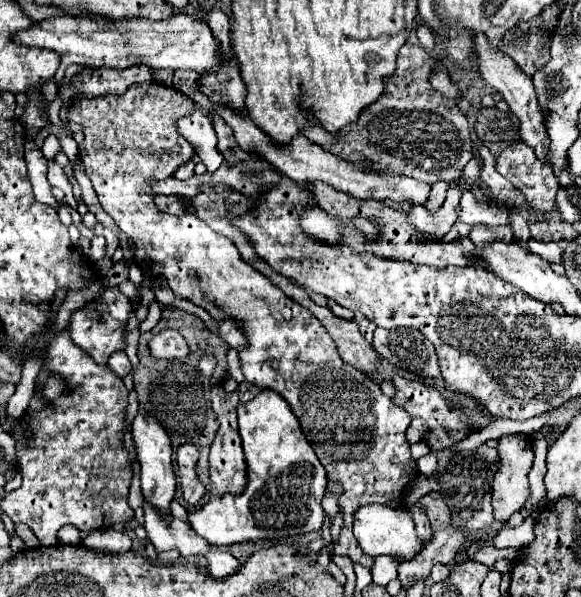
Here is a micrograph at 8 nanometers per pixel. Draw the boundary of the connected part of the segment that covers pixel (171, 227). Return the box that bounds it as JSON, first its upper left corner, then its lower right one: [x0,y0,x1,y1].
[67,84,417,568]

